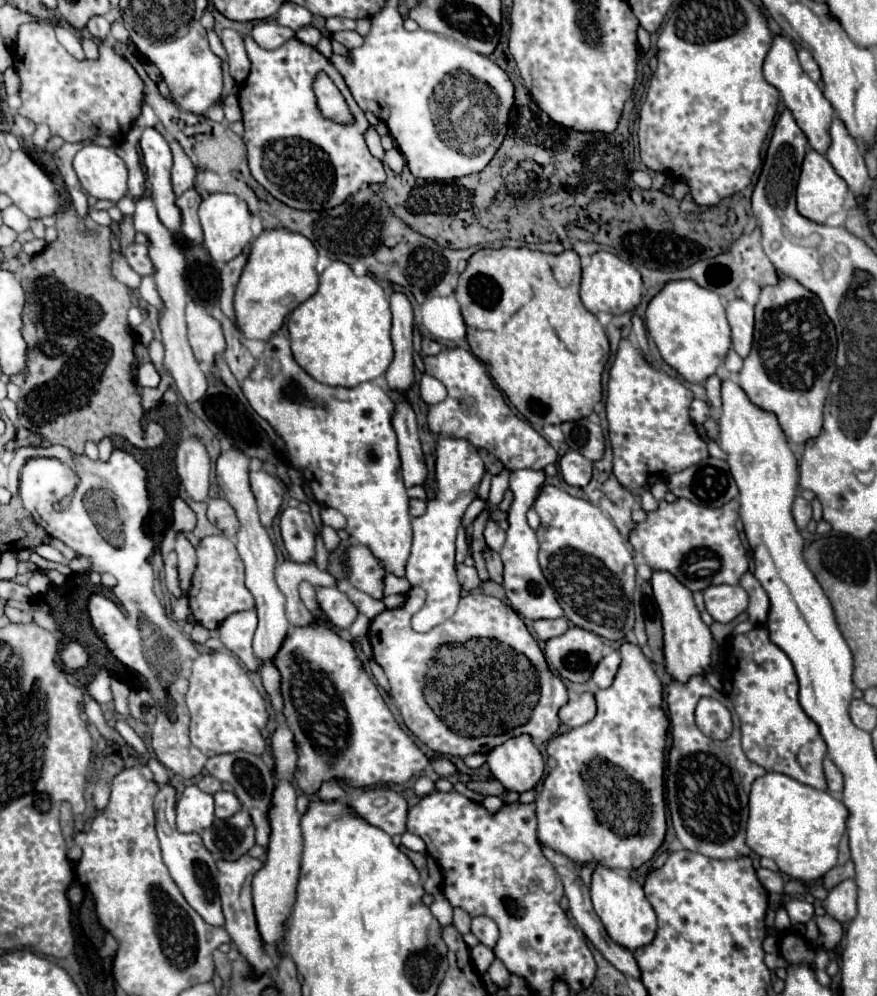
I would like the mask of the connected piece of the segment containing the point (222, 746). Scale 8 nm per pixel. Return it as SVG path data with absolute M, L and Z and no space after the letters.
M212 651L194 661L186 705L190 709L190 741L206 757L238 751L258 757L264 753L266 741L262 739L260 729L268 723L266 703L256 685L250 681L246 669L232 653Z

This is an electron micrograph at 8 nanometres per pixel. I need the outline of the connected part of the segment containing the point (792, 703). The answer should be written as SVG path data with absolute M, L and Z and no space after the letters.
M754 627L732 639L730 653L726 653L724 693L740 717L742 749L750 761L814 789L826 789L822 771L826 743L818 725L798 703L798 677L792 661L770 641L766 627Z

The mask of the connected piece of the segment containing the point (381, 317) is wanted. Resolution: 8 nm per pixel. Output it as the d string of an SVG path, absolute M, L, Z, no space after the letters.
M332 261L320 275L318 291L288 315L296 363L316 381L330 387L356 387L386 373L392 363L392 313L384 289L370 277L356 277L342 261Z

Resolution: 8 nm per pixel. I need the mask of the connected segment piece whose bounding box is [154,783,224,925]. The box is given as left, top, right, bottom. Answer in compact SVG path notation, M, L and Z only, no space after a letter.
M170 783L160 785L154 797L154 811L156 811L156 833L162 845L164 863L170 869L172 879L180 887L186 901L204 917L210 925L224 925L224 915L220 909L220 897L216 887L216 865L212 855L204 849L200 837L196 833L178 833L176 829L176 789Z

